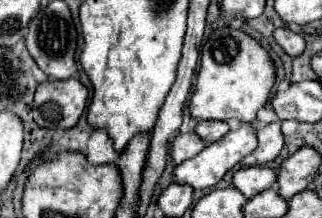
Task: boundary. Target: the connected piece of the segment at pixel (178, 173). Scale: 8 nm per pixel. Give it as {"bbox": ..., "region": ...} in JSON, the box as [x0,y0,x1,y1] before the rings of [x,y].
{"bbox":[172,124,258,190],"region":[[[242,124],[238,130],[234,132],[228,132],[226,136],[222,136],[218,142],[212,142],[208,144],[202,152],[198,152],[194,158],[190,160],[184,160],[182,164],[178,164],[172,172],[172,180],[176,184],[188,184],[192,186],[194,190],[204,190],[204,188],[212,188],[216,186],[224,174],[234,168],[244,156],[248,156],[250,152],[254,152],[254,148],[258,146],[258,140],[256,140],[256,132],[250,124]]]}

